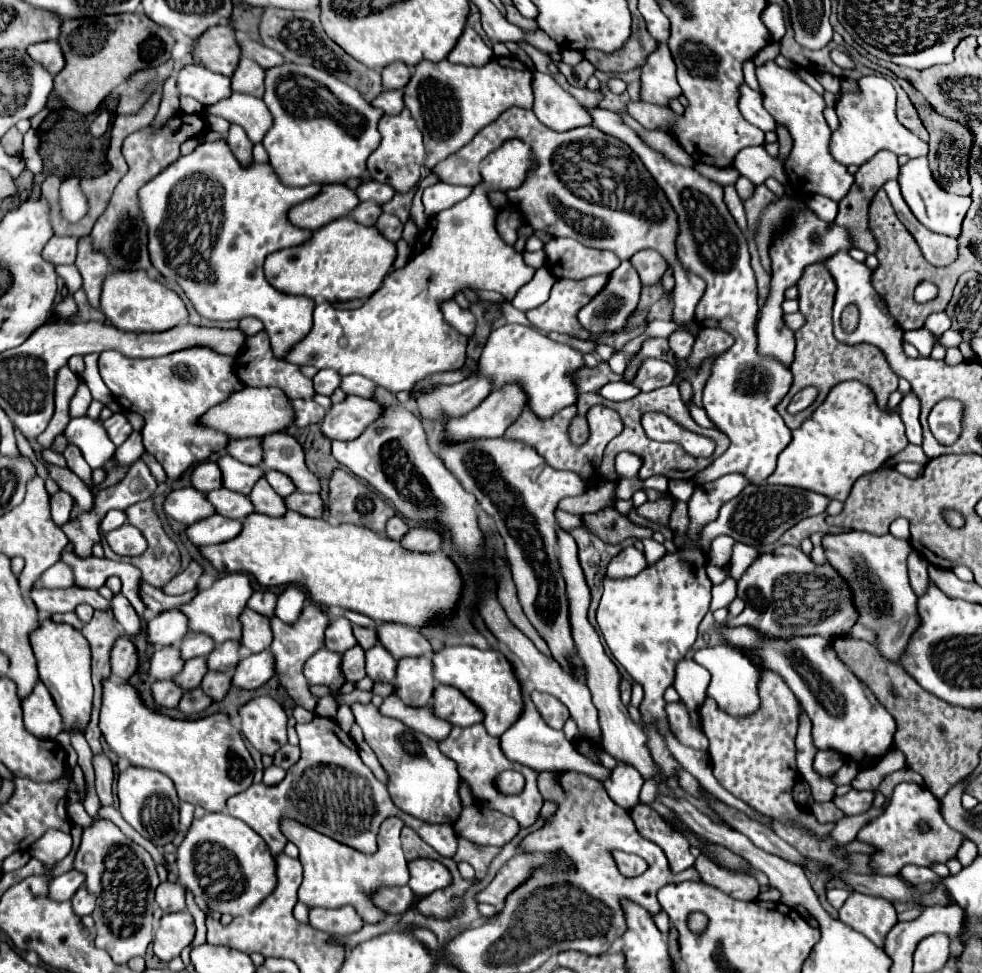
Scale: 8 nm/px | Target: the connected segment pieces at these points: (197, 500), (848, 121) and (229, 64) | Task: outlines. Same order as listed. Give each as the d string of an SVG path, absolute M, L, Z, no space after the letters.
M191 486L173 490L171 494L167 494L167 498L163 502L163 510L169 518L173 518L185 526L193 524L195 520L203 520L203 518L215 514L215 508L207 502L207 498Z
M863 76L857 82L857 92L845 92L837 104L837 116L839 116L839 128L835 130L835 134L831 136L831 154L837 162L841 162L843 166L861 166L867 160L871 160L871 156L875 156L875 152L879 150L891 150L893 154L905 154L909 158L917 158L917 156L927 156L927 144L917 138L913 132L909 132L905 126L899 124L899 120L895 118L895 88L893 84L883 78L883 76Z
M213 26L203 32L203 36L193 42L191 54L205 68L223 76L231 76L241 56L237 40L233 36L233 28L229 26Z

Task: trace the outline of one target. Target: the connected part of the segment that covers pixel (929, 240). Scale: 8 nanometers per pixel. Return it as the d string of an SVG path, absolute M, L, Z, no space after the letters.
M891 180L883 186L883 190L887 192L899 220L903 222L903 226L911 232L911 236L917 240L925 260L933 266L947 266L957 258L957 240L943 236L943 234L935 234L931 230L927 230L923 224L919 224L919 220L911 214L909 206L905 204L901 192L899 192L899 184L897 180Z

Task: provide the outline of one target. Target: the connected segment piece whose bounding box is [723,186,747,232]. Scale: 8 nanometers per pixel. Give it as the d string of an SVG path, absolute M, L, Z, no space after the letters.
M725 186L723 190L725 190L725 198L723 198L723 200L725 200L725 204L727 204L731 216L735 218L737 226L739 226L743 232L747 232L747 216L745 216L745 208L743 208L741 198L739 198L737 192L735 192L735 186Z

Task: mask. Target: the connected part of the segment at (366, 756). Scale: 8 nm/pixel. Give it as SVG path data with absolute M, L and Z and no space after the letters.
M364 741L358 745L358 752L363 762L371 769L375 777L382 783L387 783L387 773L383 770L374 752Z

